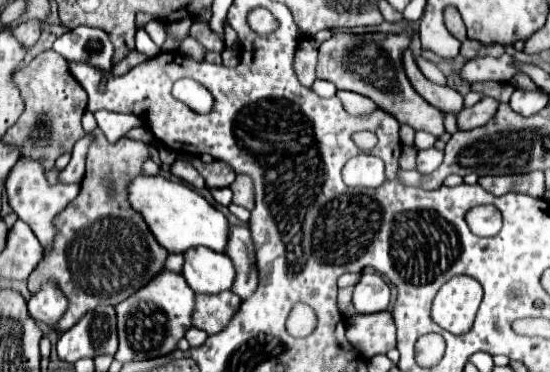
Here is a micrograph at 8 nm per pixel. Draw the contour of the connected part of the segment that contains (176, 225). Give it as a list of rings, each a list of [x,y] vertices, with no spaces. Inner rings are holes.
[[[139,175],[127,183],[127,195],[131,207],[141,213],[147,227],[169,253],[185,253],[189,247],[209,247],[223,253],[227,243],[229,221],[221,211],[211,207],[197,191],[185,183],[169,181],[161,175]]]

